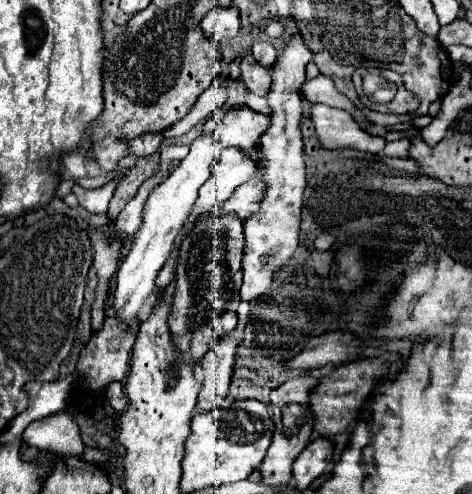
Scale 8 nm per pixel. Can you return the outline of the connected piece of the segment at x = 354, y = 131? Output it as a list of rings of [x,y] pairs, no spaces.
[[[314,103],[310,111],[310,119],[318,135],[318,145],[322,149],[332,151],[332,149],[348,147],[368,153],[380,153],[386,145],[384,137],[370,135],[364,129],[360,129],[354,117],[344,109]]]

